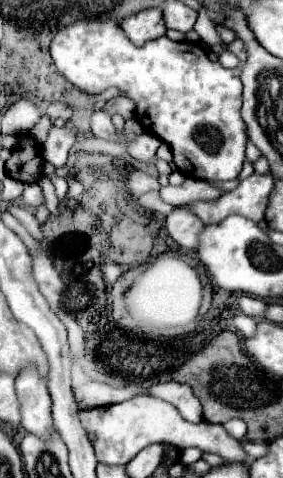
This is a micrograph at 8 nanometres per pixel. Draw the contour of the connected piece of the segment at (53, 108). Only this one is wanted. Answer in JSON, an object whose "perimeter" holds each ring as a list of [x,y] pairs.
{"perimeter":[[[52,103],[48,109],[46,109],[46,115],[50,121],[62,117],[62,119],[70,119],[70,107],[66,103]]]}

